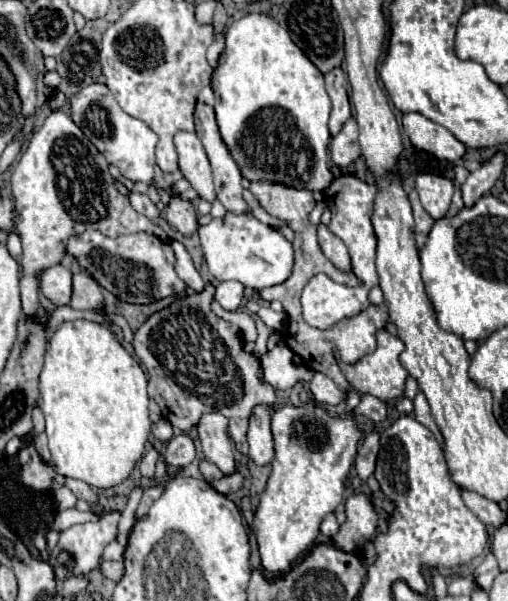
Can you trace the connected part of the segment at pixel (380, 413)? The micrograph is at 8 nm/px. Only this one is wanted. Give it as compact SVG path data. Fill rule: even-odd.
M363 394L363 396L361 396L361 402L359 402L359 406L357 406L353 412L355 412L355 414L363 414L363 416L371 418L373 422L383 420L385 414L387 414L385 402L381 402L381 400L375 398L375 396L369 396L369 394Z

